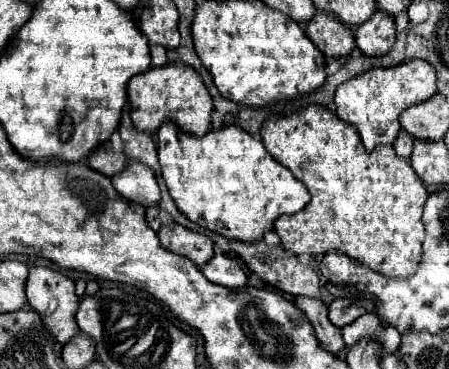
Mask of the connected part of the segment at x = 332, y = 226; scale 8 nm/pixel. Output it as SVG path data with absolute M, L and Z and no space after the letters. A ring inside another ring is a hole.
M309 105L291 117L267 119L263 123L261 137L273 159L287 167L311 193L311 203L303 211L283 215L275 221L275 233L281 237L281 243L287 251L293 255L321 255L335 249L393 279L411 277L417 271L423 253L421 245L425 229L421 215L427 201L427 189L413 167L405 159L397 157L391 145L379 145L373 153L367 153L361 145L357 129L337 119L321 105Z

